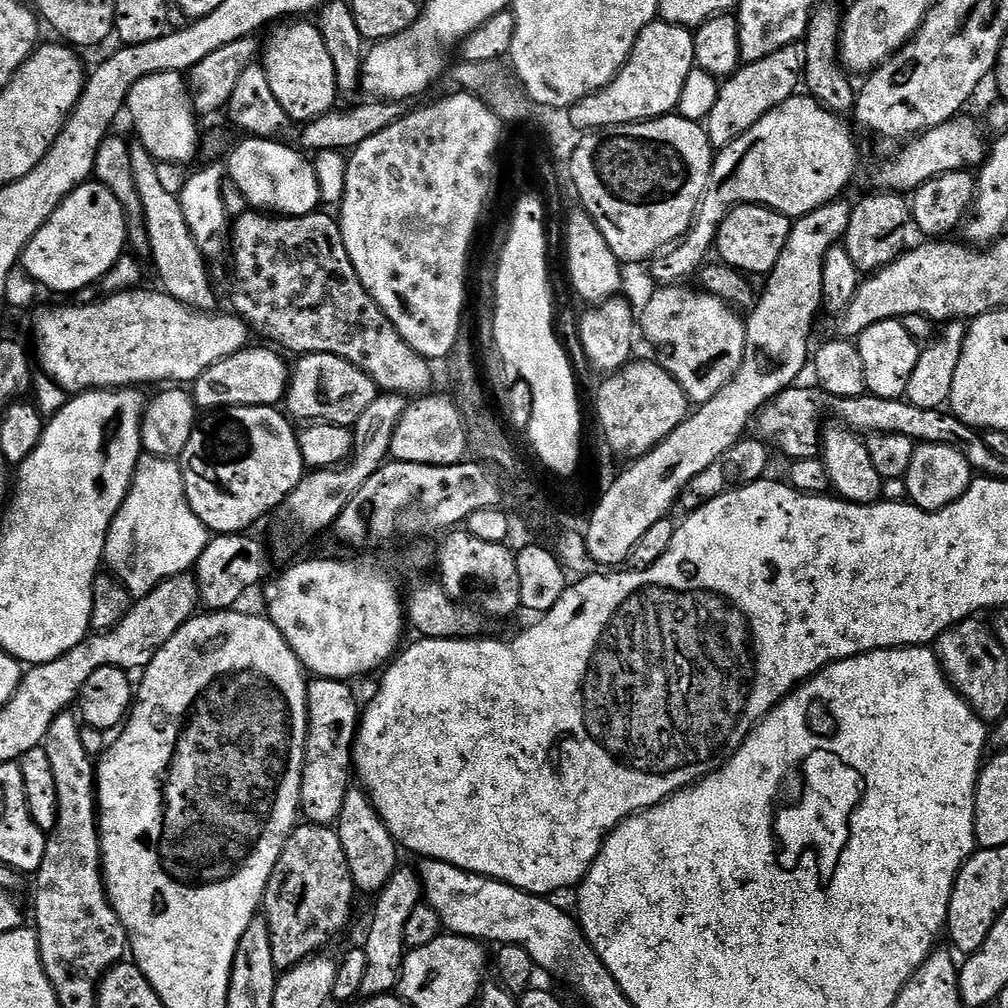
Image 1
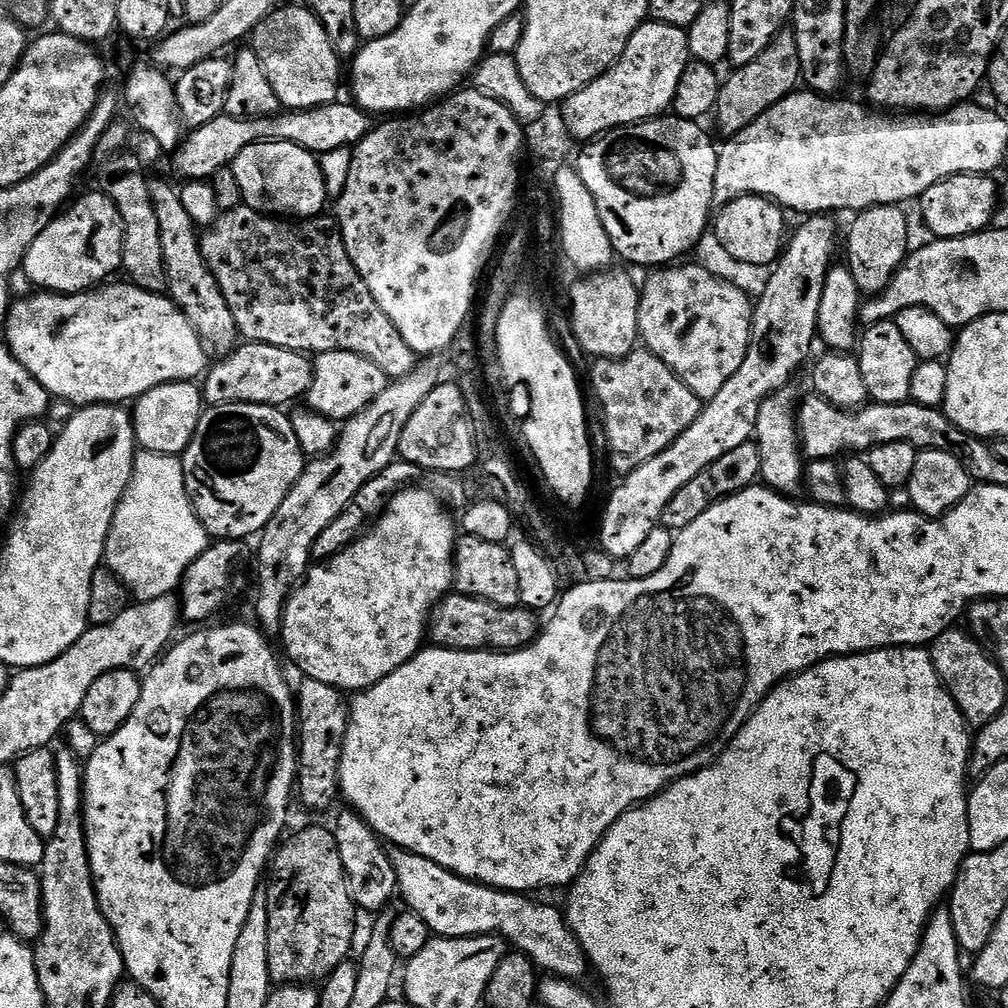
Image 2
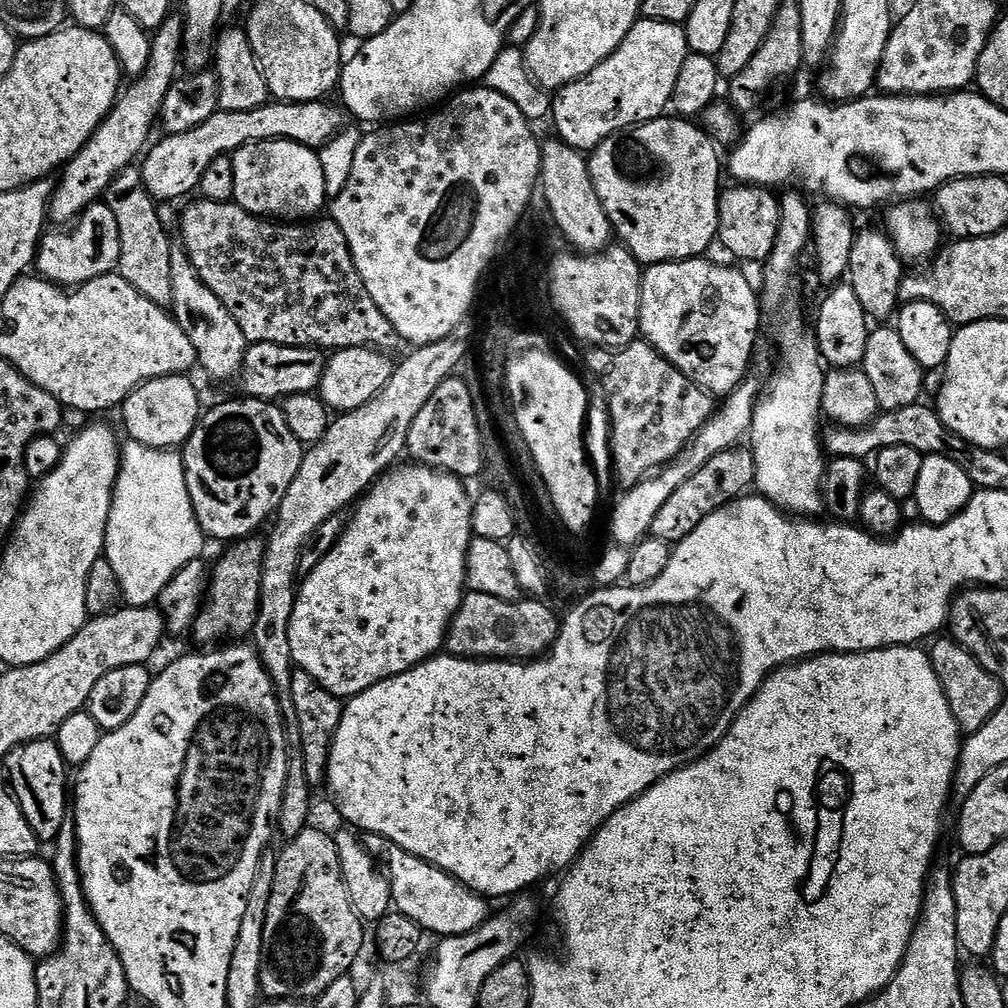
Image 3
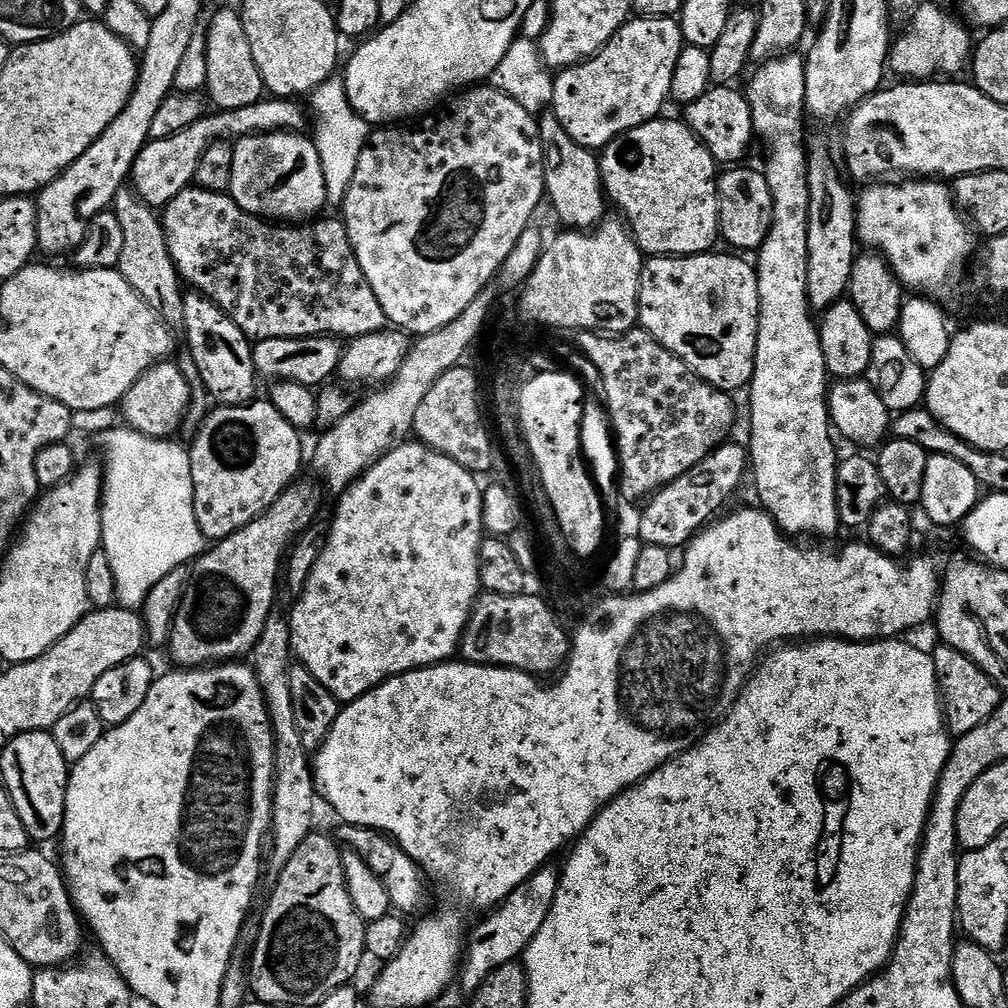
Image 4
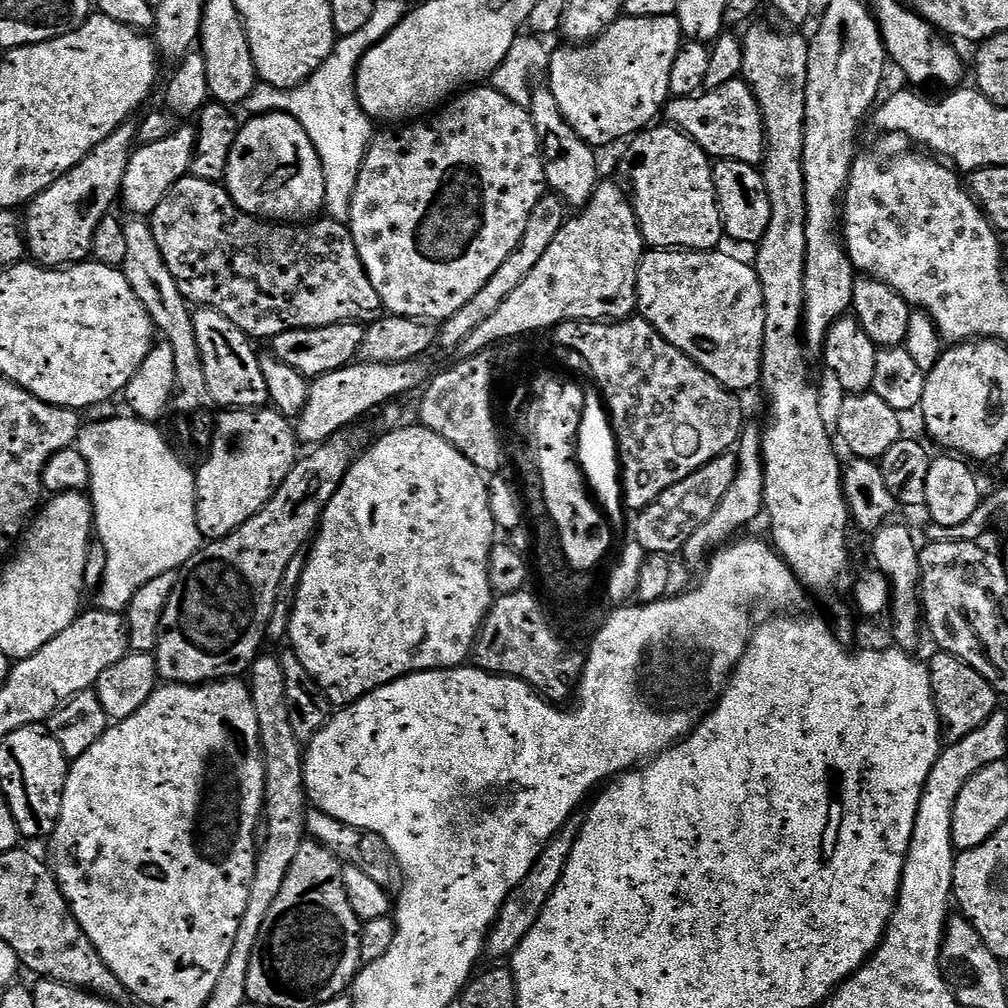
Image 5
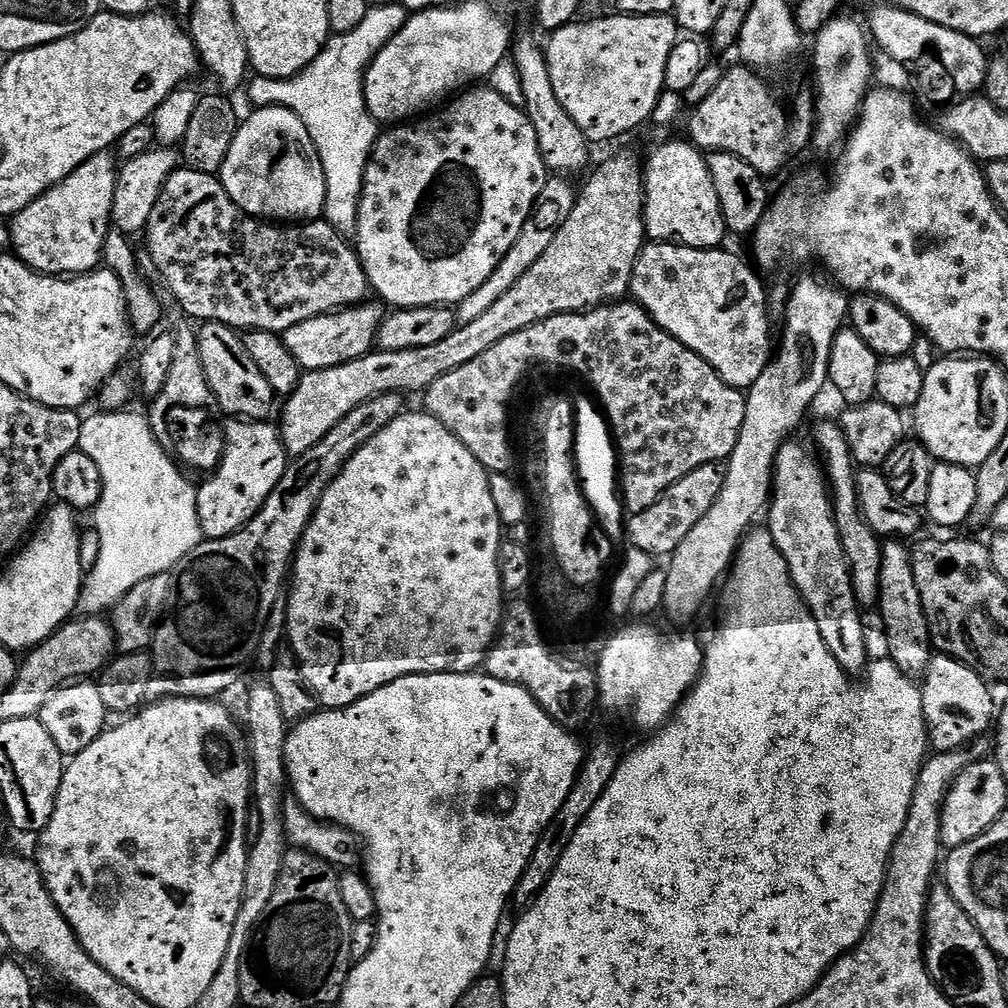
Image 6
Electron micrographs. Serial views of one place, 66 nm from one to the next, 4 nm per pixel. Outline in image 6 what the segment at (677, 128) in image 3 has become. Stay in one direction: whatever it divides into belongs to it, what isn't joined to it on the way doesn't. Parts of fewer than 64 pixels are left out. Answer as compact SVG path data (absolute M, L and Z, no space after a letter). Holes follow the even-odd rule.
M668 140L658 145L648 160L646 156L644 231L656 242L684 244L687 248L718 248L725 243L726 229L708 161L701 149L684 140Z

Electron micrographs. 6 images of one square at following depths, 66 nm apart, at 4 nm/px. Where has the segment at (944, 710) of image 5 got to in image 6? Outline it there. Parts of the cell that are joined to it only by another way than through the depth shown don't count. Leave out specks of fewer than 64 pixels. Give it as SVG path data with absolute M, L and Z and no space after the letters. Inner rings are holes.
M933 655L922 677L922 710L929 745L936 752L966 748L993 727L998 703L992 697L989 681L976 669L958 662L953 656Z

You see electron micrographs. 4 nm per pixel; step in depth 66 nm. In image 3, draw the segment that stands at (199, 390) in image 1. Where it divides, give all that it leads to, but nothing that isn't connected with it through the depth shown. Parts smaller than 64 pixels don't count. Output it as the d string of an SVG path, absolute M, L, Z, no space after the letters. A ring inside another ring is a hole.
M249 344L244 365L238 377L238 384L244 387L245 397L261 402L280 402L285 396L294 394L315 393L320 387L320 379L324 373L326 356L318 348L295 348L294 346L278 346L277 344Z

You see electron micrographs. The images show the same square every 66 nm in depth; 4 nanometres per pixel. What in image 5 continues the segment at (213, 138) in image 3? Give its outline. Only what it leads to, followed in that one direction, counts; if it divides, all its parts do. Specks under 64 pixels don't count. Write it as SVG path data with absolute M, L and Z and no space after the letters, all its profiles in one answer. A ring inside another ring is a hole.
M177 127L168 137L150 145L139 146L133 151L130 162L126 166L126 174L122 178L119 199L124 200L124 208L136 218L151 217L152 211L166 198L166 194L176 183L189 175L188 167L192 161L193 146L196 145L195 127Z

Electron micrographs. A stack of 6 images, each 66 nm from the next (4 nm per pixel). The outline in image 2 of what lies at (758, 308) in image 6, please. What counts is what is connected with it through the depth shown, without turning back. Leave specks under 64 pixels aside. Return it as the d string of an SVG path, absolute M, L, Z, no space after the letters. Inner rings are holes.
M696 264L653 271L640 293L640 340L701 402L707 402L734 378L746 358L752 333L753 301L740 288L719 280Z

